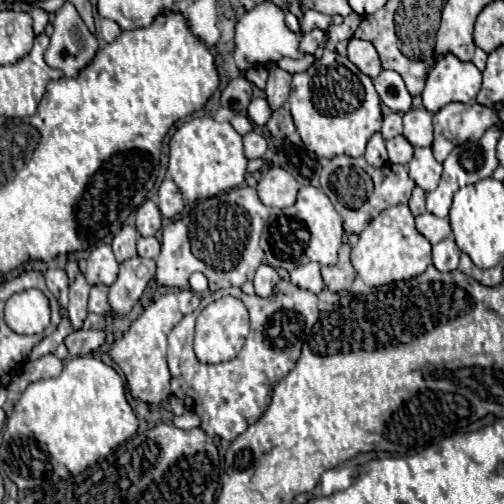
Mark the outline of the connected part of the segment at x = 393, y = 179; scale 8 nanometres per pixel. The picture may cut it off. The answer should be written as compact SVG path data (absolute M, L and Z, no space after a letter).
M336 156L328 160L320 174L320 188L332 200L336 212L342 216L346 234L360 234L382 210L394 204L406 204L414 186L416 184L410 180L408 170L402 164L384 164L374 168L364 158L350 156Z

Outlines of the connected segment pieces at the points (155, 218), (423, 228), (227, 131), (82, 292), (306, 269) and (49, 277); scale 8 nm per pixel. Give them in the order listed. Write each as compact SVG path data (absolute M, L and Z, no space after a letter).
M146 200L136 212L136 230L140 236L154 236L162 228L160 210L152 200Z
M420 214L416 218L416 230L430 242L430 244L436 244L444 238L448 238L452 234L450 230L450 224L446 218L438 218L438 216L432 216L432 214Z
M210 116L192 118L178 126L170 138L168 174L180 188L186 202L204 200L228 188L240 186L244 182L246 164L248 160L244 156L242 136L228 122L216 122Z
M78 274L74 284L70 286L70 306L66 310L72 330L80 330L88 316L88 294L90 294L88 282L84 280L82 274Z
M304 264L300 268L294 268L290 272L290 282L298 288L320 294L324 290L324 282L320 276L320 264Z
M48 270L44 274L44 278L46 278L48 290L56 296L60 308L66 310L66 306L68 306L68 276L66 276L66 272L64 270Z

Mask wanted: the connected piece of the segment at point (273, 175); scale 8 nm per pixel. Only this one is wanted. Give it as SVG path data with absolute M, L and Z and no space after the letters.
M270 168L256 186L258 198L272 208L286 208L296 202L298 194L296 178L284 168Z

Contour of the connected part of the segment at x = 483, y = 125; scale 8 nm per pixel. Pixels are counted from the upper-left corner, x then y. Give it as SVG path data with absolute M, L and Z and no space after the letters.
M452 102L434 114L432 152L438 162L444 162L448 152L468 140L478 140L496 124L496 110L480 104Z

